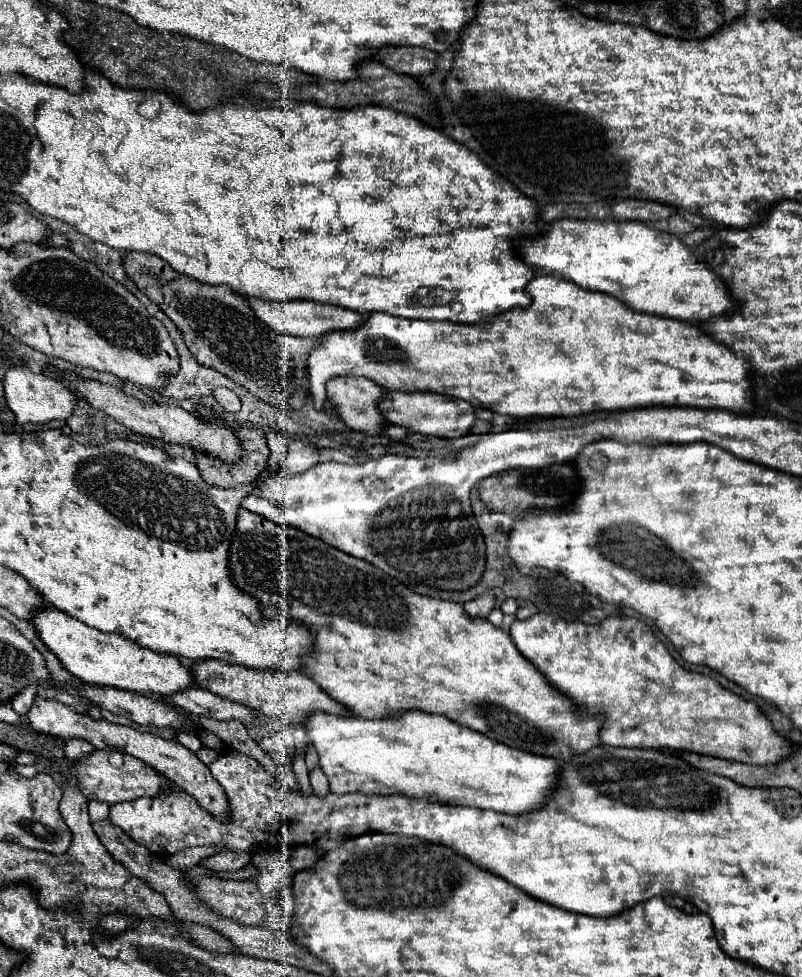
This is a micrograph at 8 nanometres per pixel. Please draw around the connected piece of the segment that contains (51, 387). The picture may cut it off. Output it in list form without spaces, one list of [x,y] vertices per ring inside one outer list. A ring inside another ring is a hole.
[[[12,367],[4,377],[6,401],[10,411],[14,411],[20,425],[24,423],[48,423],[52,419],[68,419],[78,403],[78,397],[72,389],[58,383],[56,379],[36,375],[26,367]]]

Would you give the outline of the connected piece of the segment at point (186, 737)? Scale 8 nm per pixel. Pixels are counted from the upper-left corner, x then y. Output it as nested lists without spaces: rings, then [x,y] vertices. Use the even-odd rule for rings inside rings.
[[[178,733],[178,741],[184,745],[184,747],[188,747],[188,749],[192,749],[194,753],[202,747],[202,743],[200,743],[200,739],[196,737],[196,735],[192,735],[192,733]]]

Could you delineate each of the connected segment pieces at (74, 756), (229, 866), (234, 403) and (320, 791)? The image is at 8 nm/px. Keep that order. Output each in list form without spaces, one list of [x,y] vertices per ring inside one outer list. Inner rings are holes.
[[[68,739],[66,747],[64,747],[64,755],[68,761],[80,761],[82,757],[90,755],[94,751],[94,745],[84,741],[84,739]]]
[[[222,851],[202,863],[216,871],[238,871],[246,867],[250,861],[252,861],[252,853],[248,851]]]
[[[218,387],[218,389],[214,389],[214,397],[226,411],[230,411],[230,413],[240,411],[240,399],[234,391],[230,391],[226,387]]]
[[[320,767],[310,773],[310,783],[312,783],[316,795],[320,795],[320,797],[328,795],[328,789],[330,789],[330,787],[328,787],[328,779],[326,779],[326,775],[320,771]]]

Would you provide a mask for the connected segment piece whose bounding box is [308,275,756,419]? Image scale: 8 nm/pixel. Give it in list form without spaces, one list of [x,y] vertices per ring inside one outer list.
[[[538,275],[530,281],[528,293],[532,295],[532,303],[526,309],[512,309],[502,315],[492,315],[486,317],[478,323],[452,323],[452,321],[420,321],[420,319],[404,319],[404,317],[392,317],[386,313],[372,313],[368,315],[368,323],[360,327],[360,331],[334,331],[332,335],[322,337],[322,345],[316,347],[310,355],[308,369],[310,369],[310,391],[314,397],[316,407],[322,409],[322,403],[326,401],[326,391],[324,383],[332,377],[338,375],[354,375],[354,377],[370,377],[378,385],[390,389],[390,391],[404,391],[404,393],[442,393],[454,399],[464,399],[472,403],[474,407],[480,409],[490,409],[500,415],[510,415],[516,419],[526,419],[526,417],[576,417],[584,413],[594,413],[594,411],[624,411],[624,409],[644,409],[644,407],[656,407],[656,405],[668,405],[668,407],[694,407],[694,409],[728,409],[734,413],[754,413],[756,411],[756,401],[754,401],[754,391],[752,391],[752,381],[750,381],[750,361],[746,359],[744,353],[736,353],[724,343],[712,339],[704,331],[696,329],[696,325],[686,323],[686,321],[676,321],[668,317],[658,317],[658,315],[648,315],[648,313],[638,313],[620,299],[600,293],[600,291],[590,291],[574,285],[568,279],[560,279],[554,275]]]

